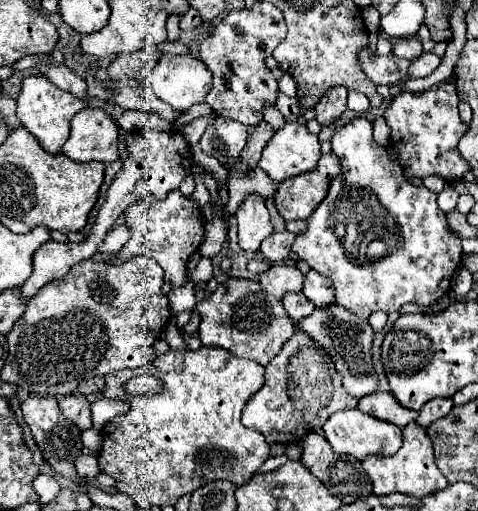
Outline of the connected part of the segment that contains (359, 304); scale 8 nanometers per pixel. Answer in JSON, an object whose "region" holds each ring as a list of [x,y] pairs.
{"region":[[[354,117],[334,131],[332,153],[340,159],[342,173],[330,181],[326,197],[306,219],[306,231],[296,233],[292,245],[292,251],[300,259],[332,281],[336,303],[350,309],[360,319],[368,319],[374,311],[394,313],[404,303],[416,303],[418,307],[434,305],[452,289],[454,275],[462,261],[460,239],[448,227],[446,215],[438,209],[438,195],[424,185],[414,187],[408,183],[402,167],[390,161],[386,149],[380,149],[372,131],[372,121],[366,117]]]}

